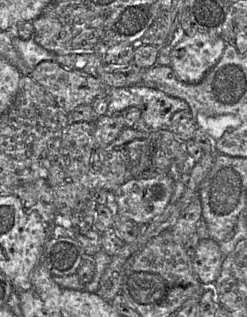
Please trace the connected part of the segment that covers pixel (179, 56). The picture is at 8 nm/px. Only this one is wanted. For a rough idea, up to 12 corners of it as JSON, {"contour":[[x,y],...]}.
{"contour":[[184,34],[170,66],[197,84],[217,64],[225,41],[217,34]]}

